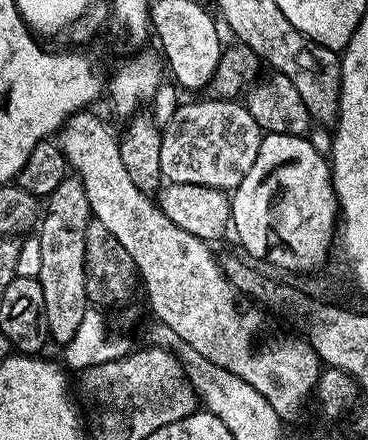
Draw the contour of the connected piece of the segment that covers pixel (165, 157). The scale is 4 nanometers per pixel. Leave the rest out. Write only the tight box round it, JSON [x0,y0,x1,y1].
[161,98,262,190]

